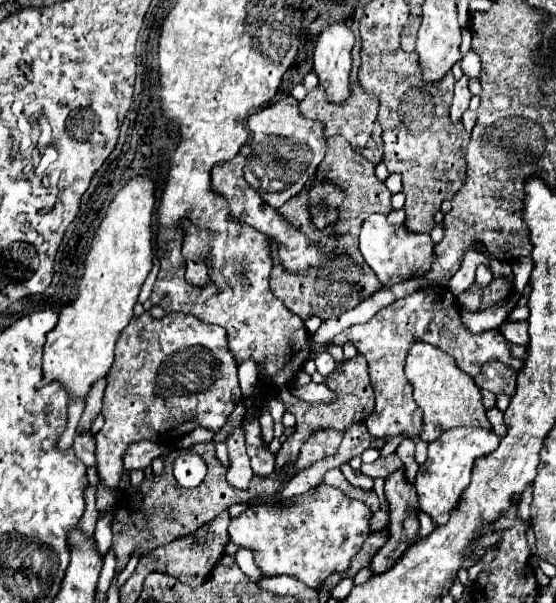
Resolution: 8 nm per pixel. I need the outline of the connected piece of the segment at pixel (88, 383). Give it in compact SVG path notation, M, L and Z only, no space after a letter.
M155 174L139 176L129 180L127 186L117 192L87 254L79 298L73 306L61 310L57 326L47 334L41 384L59 382L71 400L85 398L91 386L107 376L113 364L115 342L133 318L133 306L147 274L151 272L155 180Z

